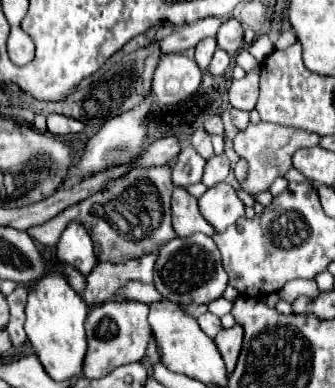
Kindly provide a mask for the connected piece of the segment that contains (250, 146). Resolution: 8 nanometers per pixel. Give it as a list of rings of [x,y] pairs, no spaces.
[[[259,122],[259,124],[251,124],[249,128],[241,130],[235,140],[235,152],[247,160],[247,178],[239,184],[241,190],[249,192],[249,194],[259,194],[265,192],[275,178],[283,176],[293,164],[291,158],[299,148],[311,148],[315,144],[319,144],[319,136],[311,134],[311,132],[303,132],[299,128],[285,128],[285,126],[277,126],[277,124],[269,124],[269,122]]]

